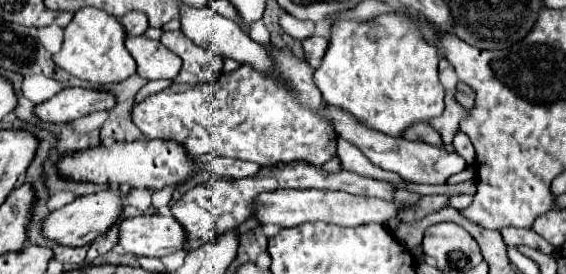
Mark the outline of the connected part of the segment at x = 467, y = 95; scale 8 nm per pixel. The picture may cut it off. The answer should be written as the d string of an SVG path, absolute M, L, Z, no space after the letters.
M457 83L457 93L455 93L455 101L461 103L465 109L469 109L473 105L473 89L467 87L465 83Z

